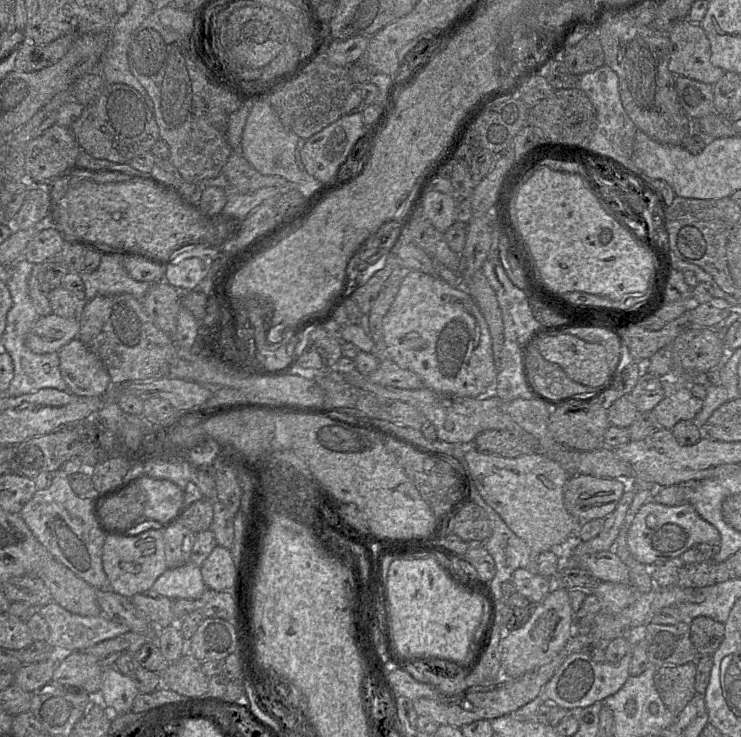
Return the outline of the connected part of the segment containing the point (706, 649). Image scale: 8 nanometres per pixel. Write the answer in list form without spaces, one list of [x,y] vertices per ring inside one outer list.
[[[706,616],[687,621],[690,621],[691,641],[700,657],[713,655],[724,640],[725,624]]]

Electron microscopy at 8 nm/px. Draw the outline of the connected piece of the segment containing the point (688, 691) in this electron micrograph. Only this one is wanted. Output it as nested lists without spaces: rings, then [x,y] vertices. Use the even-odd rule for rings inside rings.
[[[697,661],[684,665],[663,665],[656,669],[655,686],[667,708],[678,717],[697,695]]]

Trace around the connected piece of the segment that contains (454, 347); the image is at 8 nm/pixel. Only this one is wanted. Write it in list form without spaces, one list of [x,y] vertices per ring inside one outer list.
[[[406,271],[399,290],[382,319],[385,356],[400,368],[417,374],[423,387],[459,396],[483,397],[493,388],[497,369],[488,325],[468,292],[454,288],[437,275]]]

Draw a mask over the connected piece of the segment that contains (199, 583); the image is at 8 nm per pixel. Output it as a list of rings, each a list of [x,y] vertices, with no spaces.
[[[192,562],[167,569],[151,589],[170,600],[188,599],[198,601],[206,590],[200,567]]]

